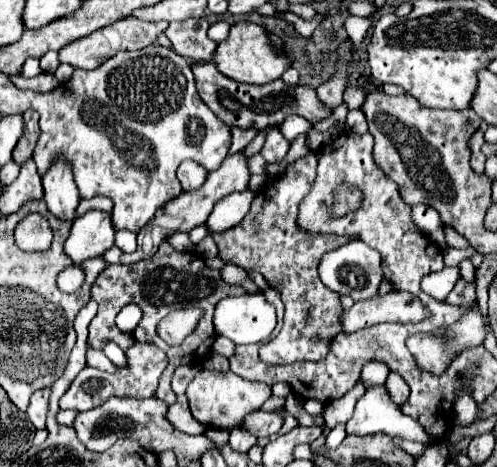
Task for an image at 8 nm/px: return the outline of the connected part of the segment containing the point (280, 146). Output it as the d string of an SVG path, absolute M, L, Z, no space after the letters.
M268 128L268 134L266 134L266 142L260 150L260 154L266 158L268 164L278 164L284 160L284 156L288 154L288 140L282 136L282 132L278 128Z

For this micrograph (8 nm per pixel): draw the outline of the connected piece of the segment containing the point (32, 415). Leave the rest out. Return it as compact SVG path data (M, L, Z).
M42 388L42 390L34 392L34 394L32 394L32 398L30 398L30 406L28 406L28 410L26 410L26 414L28 414L30 422L32 422L38 430L46 428L48 396L50 396L50 388Z

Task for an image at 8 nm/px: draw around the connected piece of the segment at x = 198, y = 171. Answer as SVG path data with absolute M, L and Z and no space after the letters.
M186 160L178 166L178 180L182 184L184 190L196 190L204 184L206 180L206 170L194 162L194 160Z

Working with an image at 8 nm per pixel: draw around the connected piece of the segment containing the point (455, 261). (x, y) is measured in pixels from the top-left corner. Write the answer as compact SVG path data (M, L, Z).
M469 247L467 249L449 248L443 252L446 267L458 266L465 258L472 258L477 251Z

